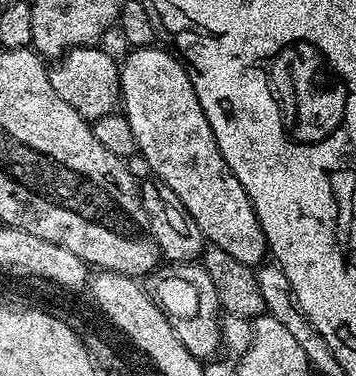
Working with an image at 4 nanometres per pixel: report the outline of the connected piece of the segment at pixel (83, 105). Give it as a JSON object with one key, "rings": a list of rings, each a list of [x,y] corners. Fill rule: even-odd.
{"rings":[[[98,45],[75,47],[73,51],[67,51],[51,64],[48,76],[50,85],[54,85],[54,93],[84,119],[94,121],[98,117],[106,117],[121,106],[120,63],[106,57]]]}

